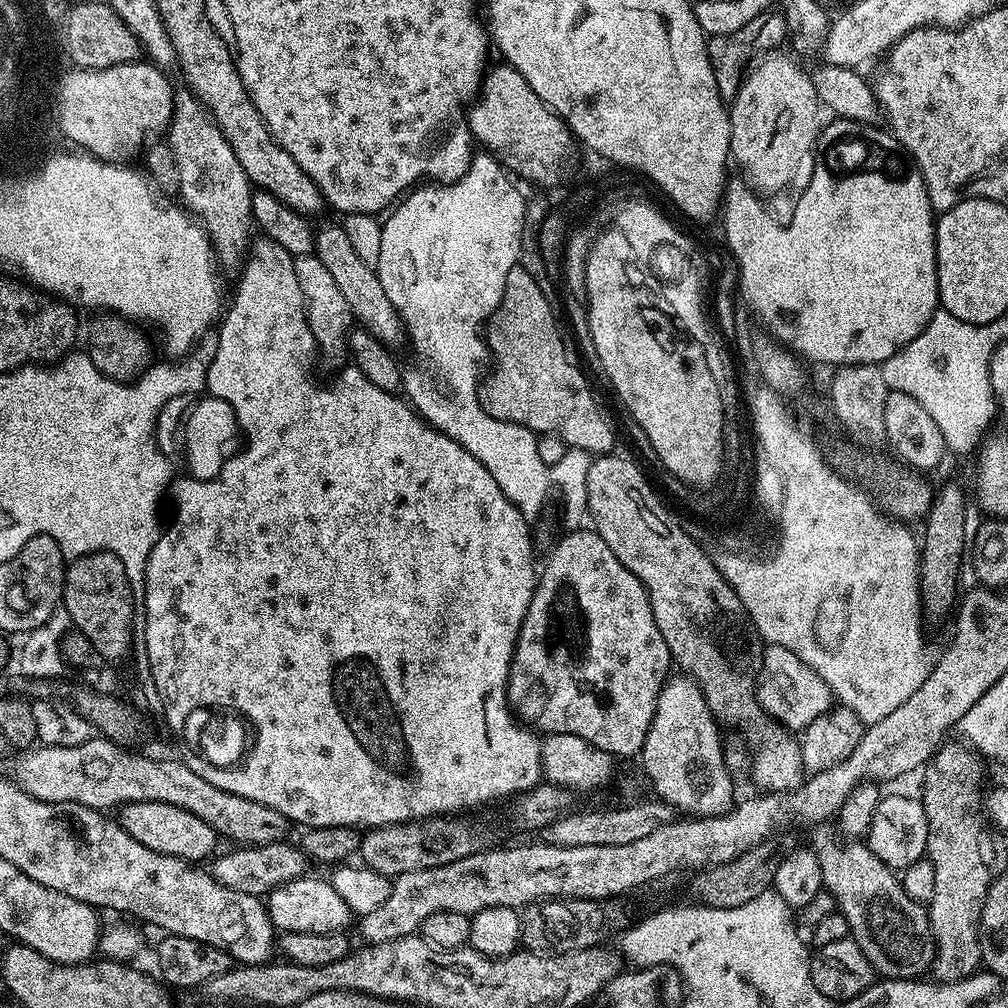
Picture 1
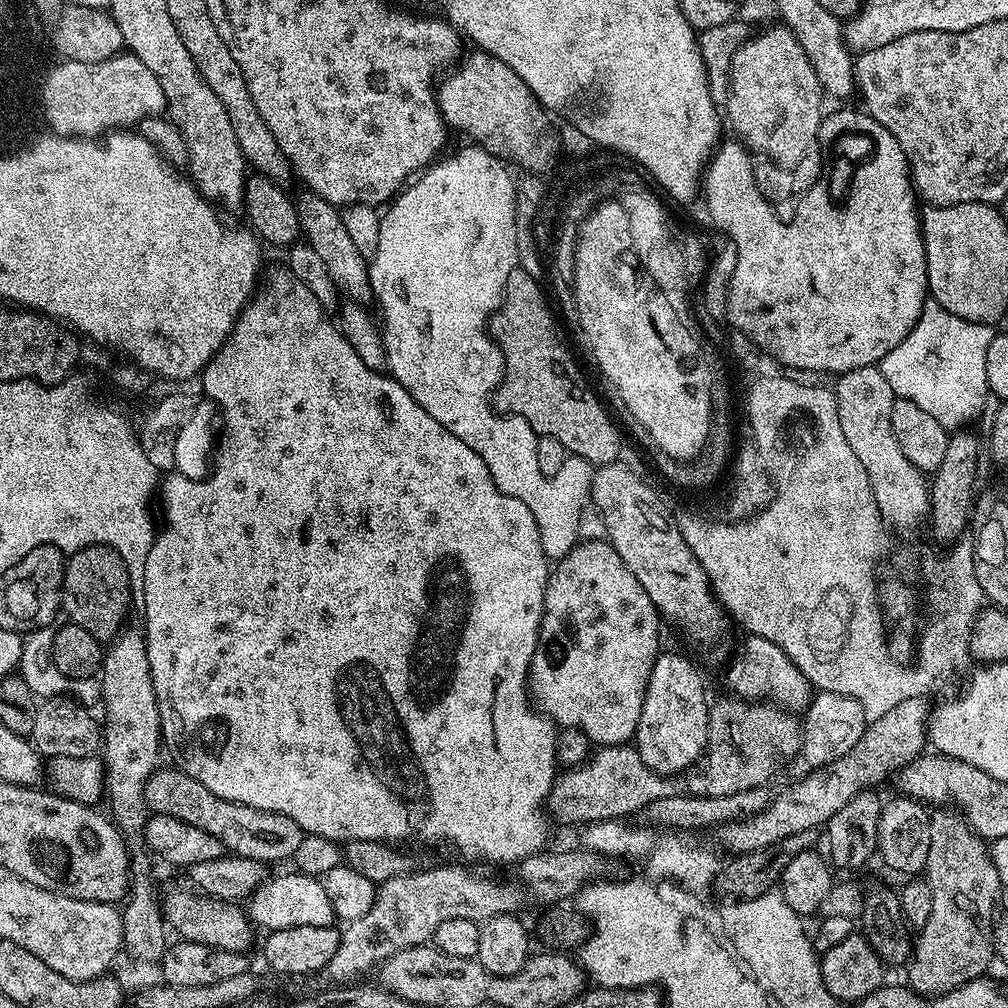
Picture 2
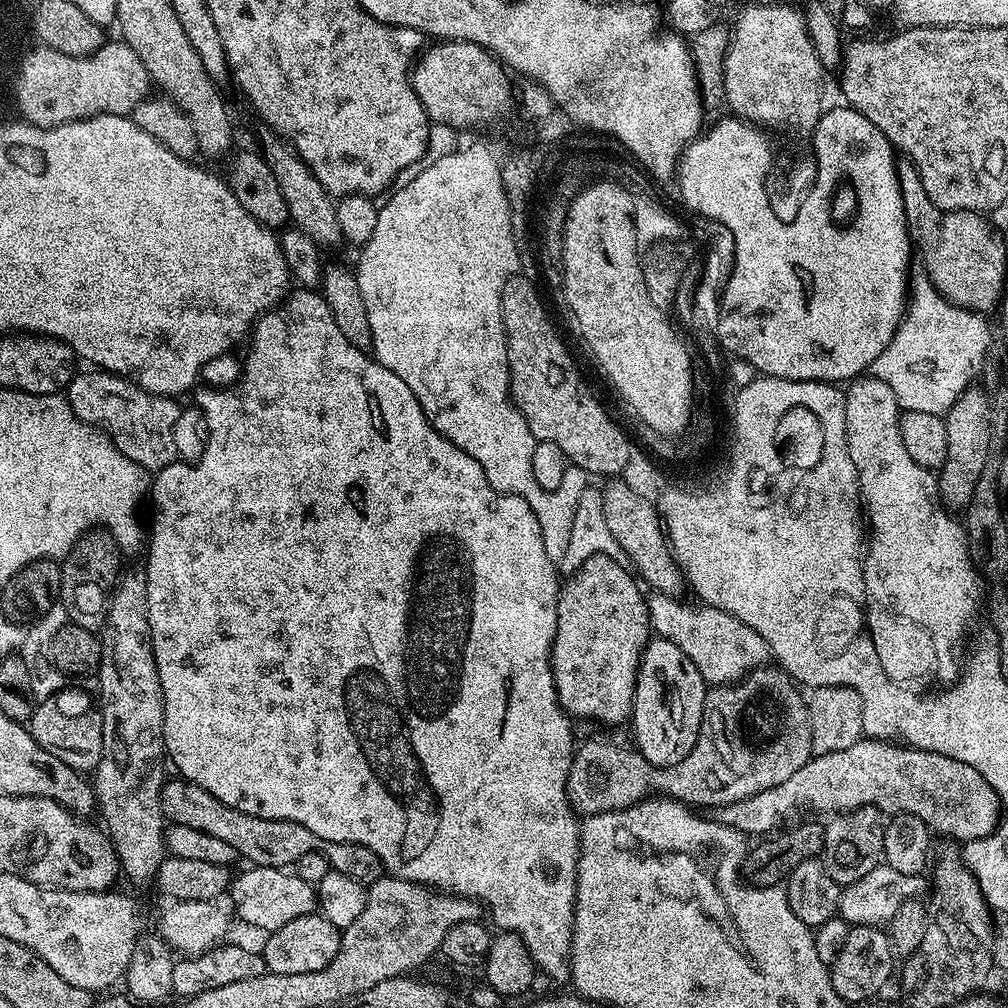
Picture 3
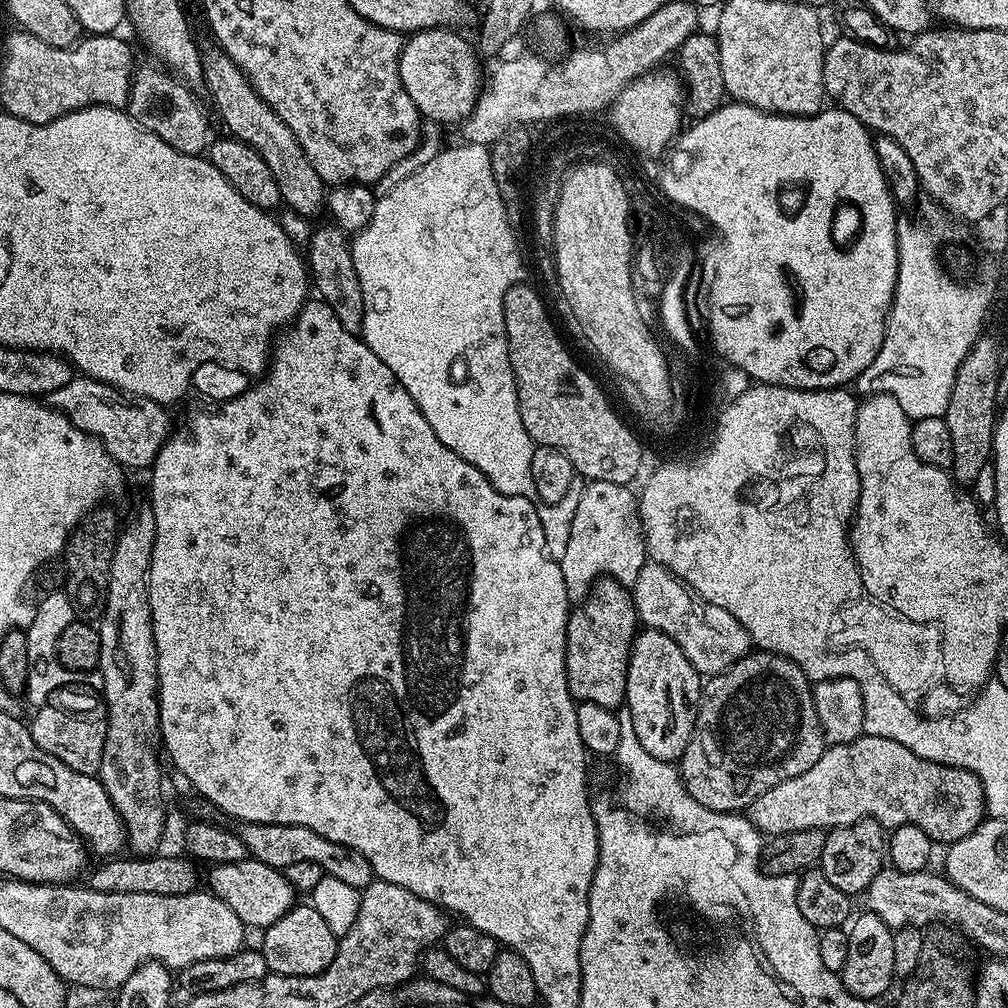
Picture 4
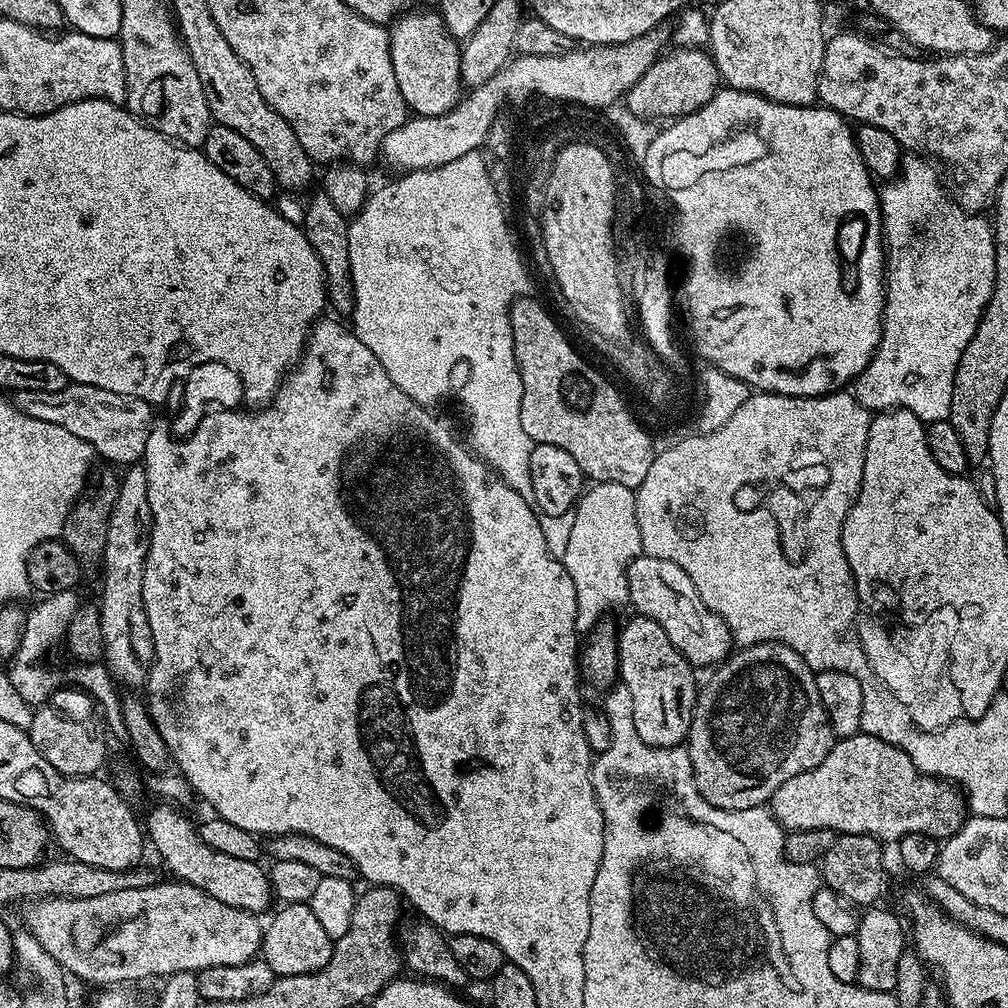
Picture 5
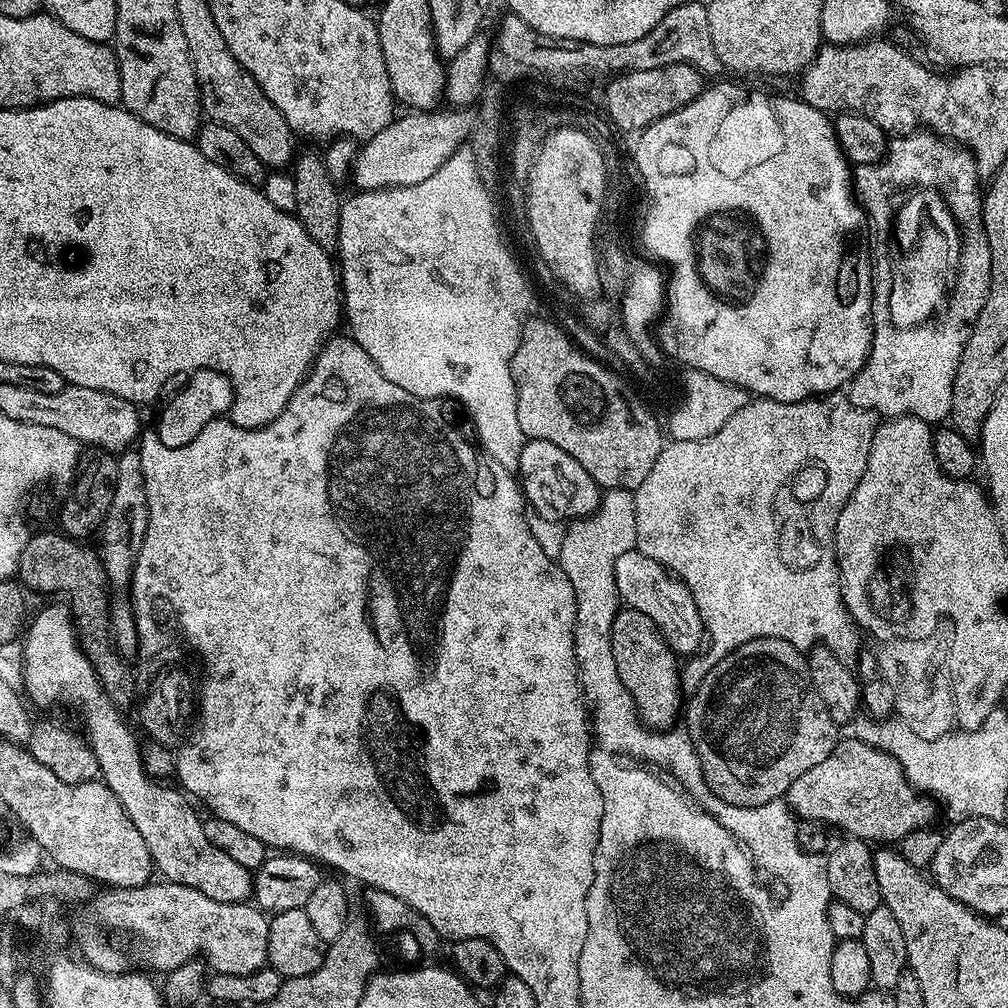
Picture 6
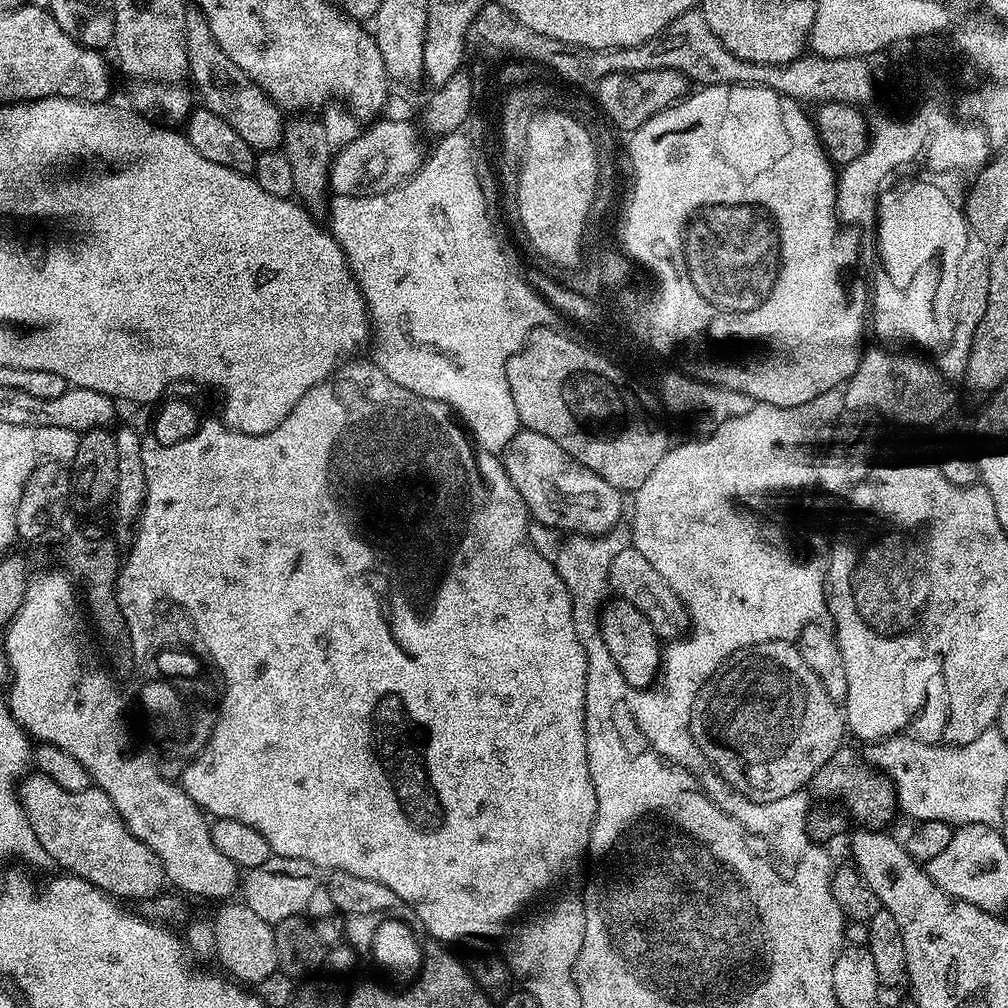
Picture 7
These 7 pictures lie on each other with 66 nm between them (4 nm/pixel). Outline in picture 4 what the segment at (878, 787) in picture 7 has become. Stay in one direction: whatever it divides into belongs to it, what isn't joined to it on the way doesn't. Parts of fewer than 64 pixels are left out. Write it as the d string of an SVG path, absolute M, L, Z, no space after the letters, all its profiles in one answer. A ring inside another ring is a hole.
M862 734L849 744L825 747L818 762L814 762L814 766L810 766L806 774L798 774L766 790L766 794L762 794L749 806L746 815L752 825L765 837L769 836L768 838L811 828L844 830L849 826L859 825L856 824L859 820L872 819L885 824L885 829L888 830L903 824L913 824L937 845L950 846L966 838L986 819L986 809L984 791L972 772L918 758L910 750L906 750L906 746L888 738Z

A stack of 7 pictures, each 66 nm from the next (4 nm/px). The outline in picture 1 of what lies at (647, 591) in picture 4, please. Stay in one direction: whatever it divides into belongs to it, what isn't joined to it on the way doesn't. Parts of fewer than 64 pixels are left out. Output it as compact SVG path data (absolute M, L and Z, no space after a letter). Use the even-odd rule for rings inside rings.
M768 644L765 649L764 657L760 660L760 672L758 668L758 687L754 695L760 701L760 707L777 724L783 724L793 734L803 733L814 718L832 711L834 697L830 686L826 686L826 682L822 682L822 678L818 678L818 674L810 670L802 658L798 658L798 654L786 650L786 646Z

